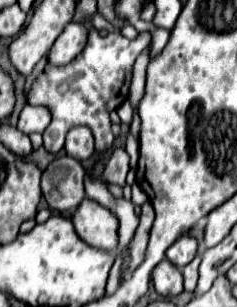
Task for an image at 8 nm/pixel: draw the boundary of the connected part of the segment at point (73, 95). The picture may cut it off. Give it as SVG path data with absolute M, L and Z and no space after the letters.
M90 28L86 48L66 66L48 66L30 90L28 104L44 106L52 114L50 126L44 130L44 148L54 154L62 150L64 138L74 126L88 126L96 142L96 156L104 156L114 146L110 112L116 110L126 98L132 82L132 66L140 52L150 44L150 32L140 32L130 40L121 33L100 36Z

